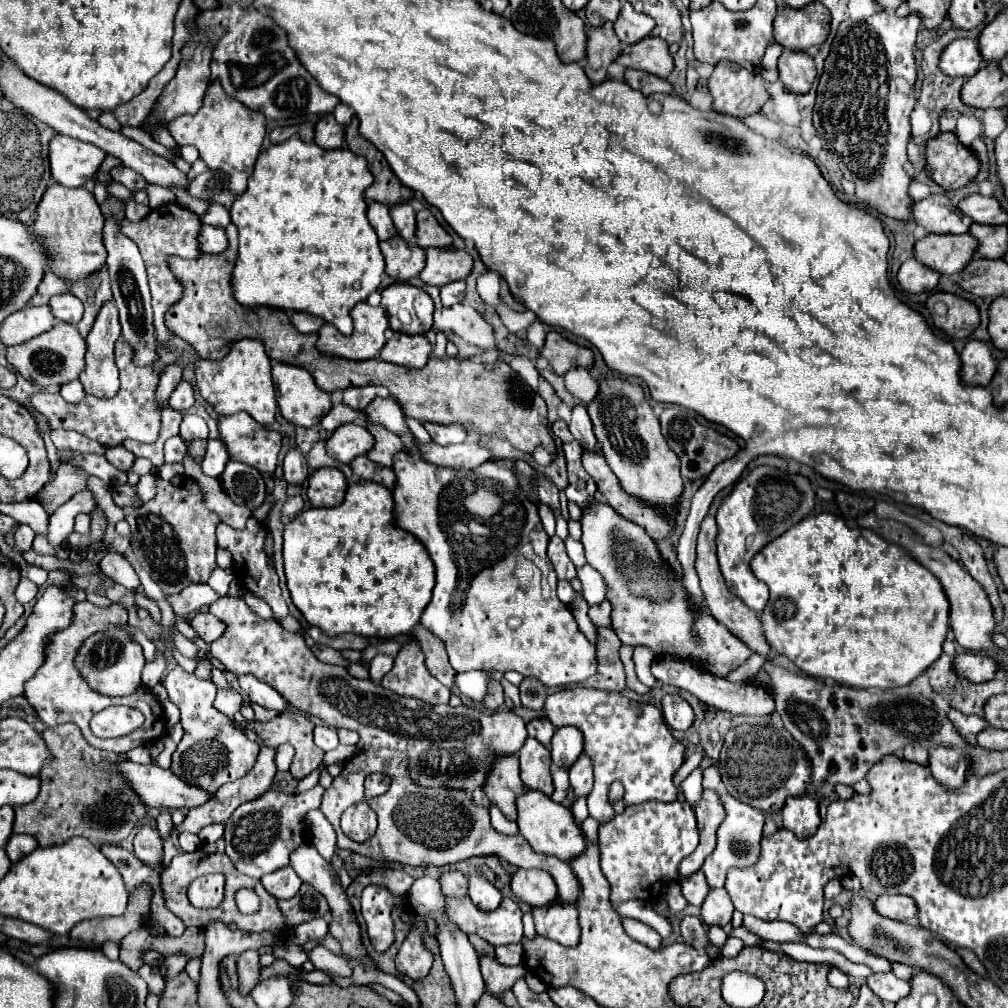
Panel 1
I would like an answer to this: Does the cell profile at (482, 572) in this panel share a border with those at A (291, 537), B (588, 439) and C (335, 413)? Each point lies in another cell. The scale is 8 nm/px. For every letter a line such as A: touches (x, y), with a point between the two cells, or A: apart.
A: touches (423, 546)
B: apart
C: touches (365, 415)

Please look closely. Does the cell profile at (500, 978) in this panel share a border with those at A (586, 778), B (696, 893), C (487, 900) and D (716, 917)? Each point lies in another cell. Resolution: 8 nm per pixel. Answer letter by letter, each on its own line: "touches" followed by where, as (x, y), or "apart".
A: apart
B: apart
C: apart
D: apart

